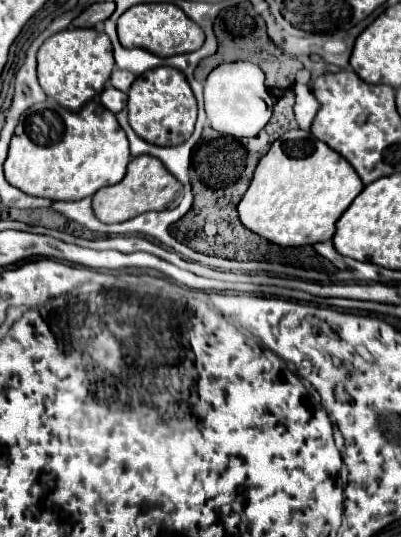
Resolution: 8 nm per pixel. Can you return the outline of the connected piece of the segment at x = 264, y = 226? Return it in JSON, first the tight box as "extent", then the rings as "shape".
{"extent":[239,129,363,247],"shape":[[[293,129],[281,135],[271,145],[269,153],[259,161],[251,185],[239,203],[239,219],[247,229],[257,233],[259,237],[283,247],[321,243],[333,237],[337,219],[351,205],[351,201],[361,193],[361,189],[363,183],[345,157],[341,157],[337,151],[327,147],[327,143],[315,139],[309,131]]]}

